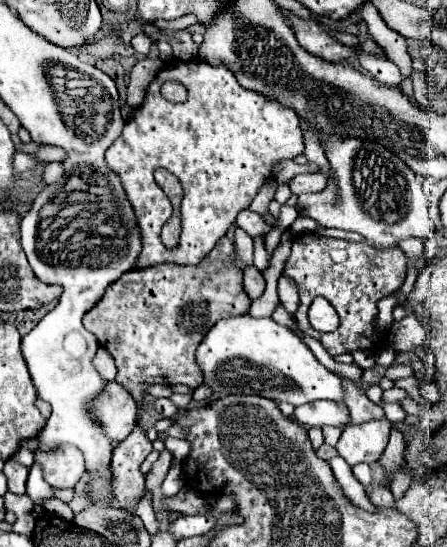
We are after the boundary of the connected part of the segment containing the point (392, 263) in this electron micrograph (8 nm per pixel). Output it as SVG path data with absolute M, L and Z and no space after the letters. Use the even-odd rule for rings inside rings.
M302 235L292 243L292 255L286 261L284 275L294 279L300 287L300 307L296 311L296 321L302 333L320 341L322 347L334 357L352 351L378 353L388 347L386 335L376 327L378 309L376 303L398 291L406 277L406 255L402 249L384 251L370 243L350 243L344 239L326 239L316 235ZM314 297L326 297L340 315L340 327L332 333L314 331L308 323L308 307Z

